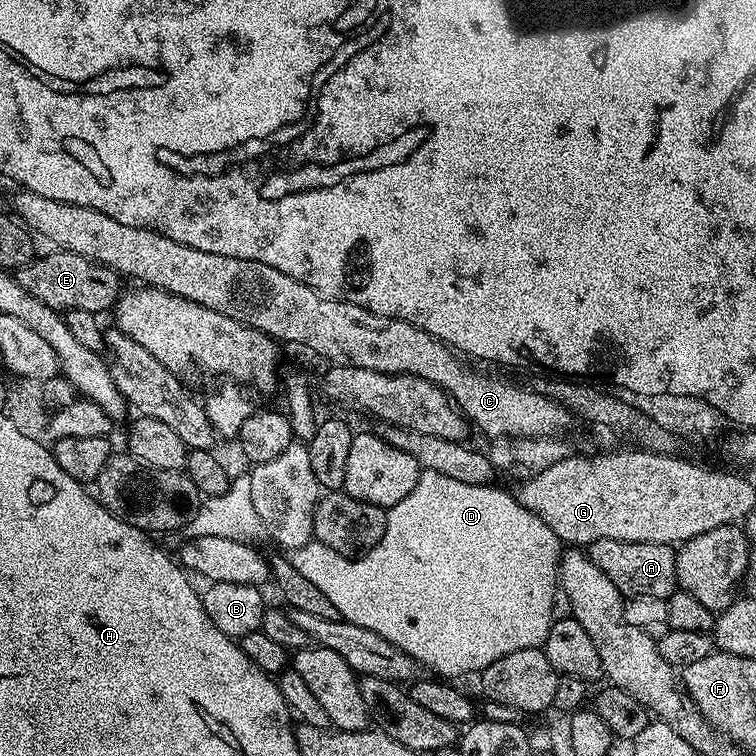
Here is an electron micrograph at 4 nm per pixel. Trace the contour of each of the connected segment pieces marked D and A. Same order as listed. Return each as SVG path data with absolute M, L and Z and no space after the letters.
M421 471L418 486L414 486L414 490L410 490L410 494L402 498L402 502L387 509L387 513L386 530L378 546L374 546L359 558L339 556L337 552L330 550L330 546L321 544L315 538L301 548L291 549L290 559L294 568L307 581L314 582L314 585L330 598L335 609L338 610L340 619L348 620L358 626L366 626L366 630L374 630L374 634L382 634L386 642L394 642L398 650L415 658L417 665L424 667L425 664L426 667L433 668L437 672L433 673L440 678L464 676L467 672L479 674L486 666L490 666L490 662L498 662L498 658L506 654L514 654L514 650L538 648L543 645L554 619L552 607L556 604L556 596L558 600L558 569L562 543L542 518L521 506L515 495L501 494L493 488L492 484L467 485L465 482L458 482L458 478L446 478L446 474Z
M602 538L587 545L586 554L614 586L618 586L620 595L625 598L649 596L667 600L677 591L676 548L671 544L643 544L642 542L615 541Z

